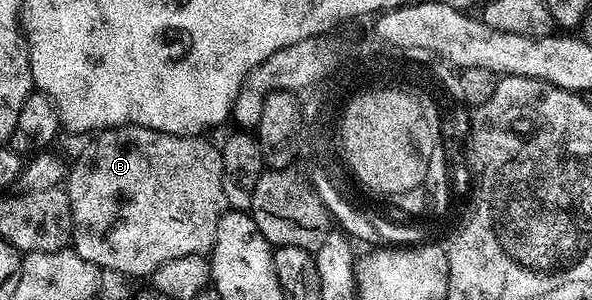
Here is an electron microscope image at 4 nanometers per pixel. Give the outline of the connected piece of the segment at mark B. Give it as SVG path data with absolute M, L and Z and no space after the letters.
M123 124L119 128L106 128L104 132L96 133L93 140L77 156L74 164L67 168L67 191L71 202L71 218L73 219L72 251L79 254L79 258L87 258L96 268L109 272L122 272L125 276L152 277L153 271L163 262L171 262L171 258L183 258L187 254L205 256L212 253L215 242L215 230L219 218L227 211L225 195L223 194L223 158L220 147L212 144L209 138L199 136L172 136L166 132L156 132L138 124Z

